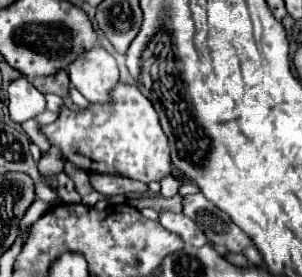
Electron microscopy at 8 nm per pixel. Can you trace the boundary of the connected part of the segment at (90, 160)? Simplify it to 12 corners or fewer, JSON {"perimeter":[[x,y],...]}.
{"perimeter":[[130,84],[112,104],[66,106],[42,126],[84,170],[140,182],[170,174],[150,100]]}

